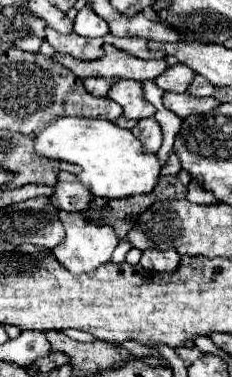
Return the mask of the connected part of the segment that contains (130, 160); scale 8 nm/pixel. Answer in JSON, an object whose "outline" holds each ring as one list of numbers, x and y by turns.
{"outline":[[61,117,51,121,43,131,33,137,37,155,55,161,67,161,81,167,77,179,95,195,121,199,137,193,149,193,159,177,157,155,143,155,141,141,129,131,111,121]]}

